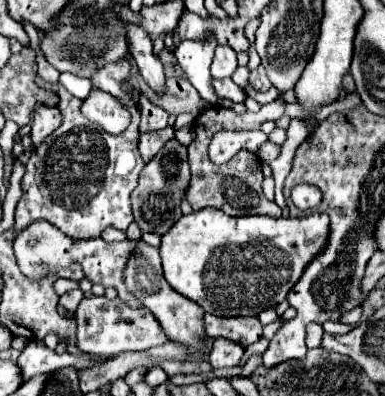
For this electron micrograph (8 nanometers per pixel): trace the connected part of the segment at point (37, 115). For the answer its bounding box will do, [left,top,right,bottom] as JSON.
[18,105,62,165]

